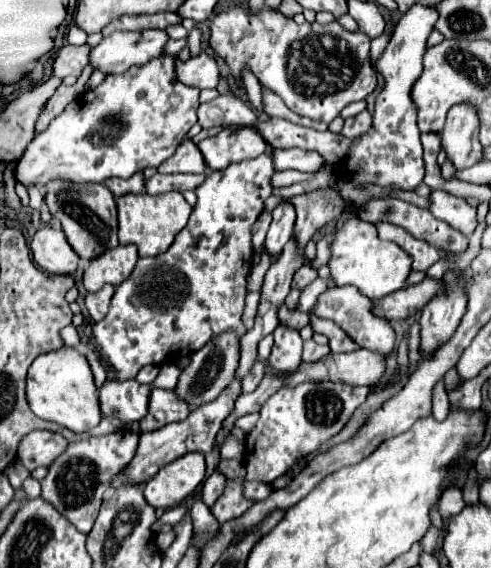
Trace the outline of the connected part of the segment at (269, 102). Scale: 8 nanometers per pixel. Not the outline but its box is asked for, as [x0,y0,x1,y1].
[261,87,327,131]

